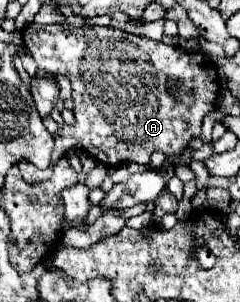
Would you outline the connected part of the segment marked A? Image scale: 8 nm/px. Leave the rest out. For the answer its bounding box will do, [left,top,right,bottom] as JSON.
[19,24,221,184]

